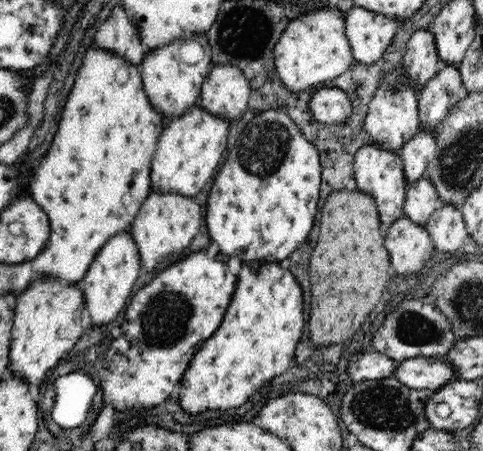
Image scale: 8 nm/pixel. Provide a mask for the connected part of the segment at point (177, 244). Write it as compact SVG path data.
M149 193L141 205L130 234L137 245L139 260L149 272L171 254L178 254L188 248L201 228L201 206L193 197L175 193Z

